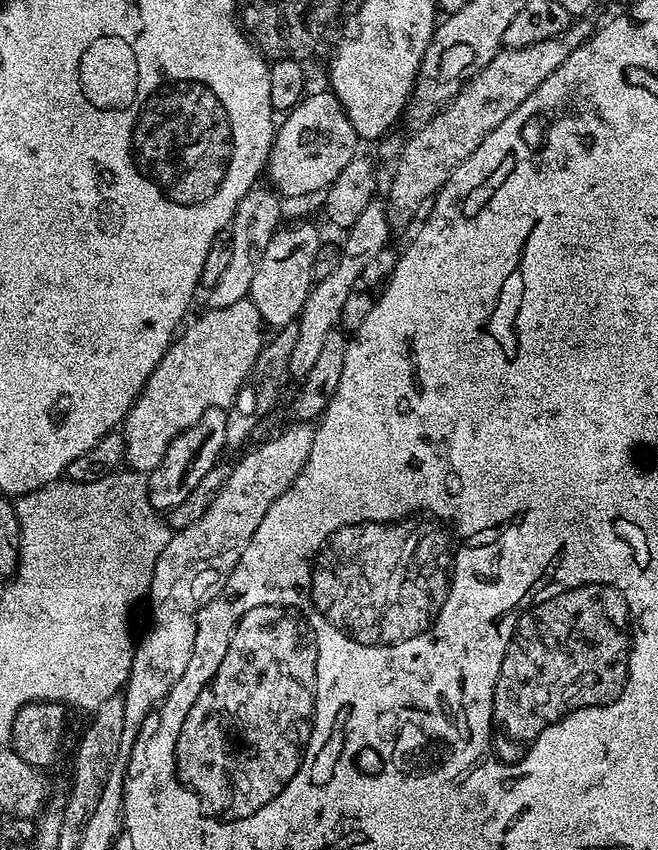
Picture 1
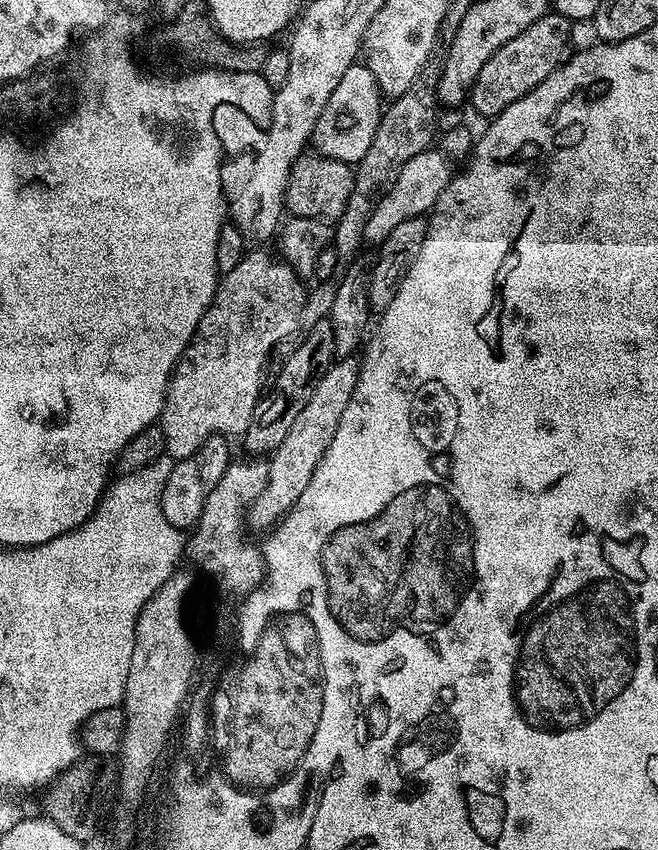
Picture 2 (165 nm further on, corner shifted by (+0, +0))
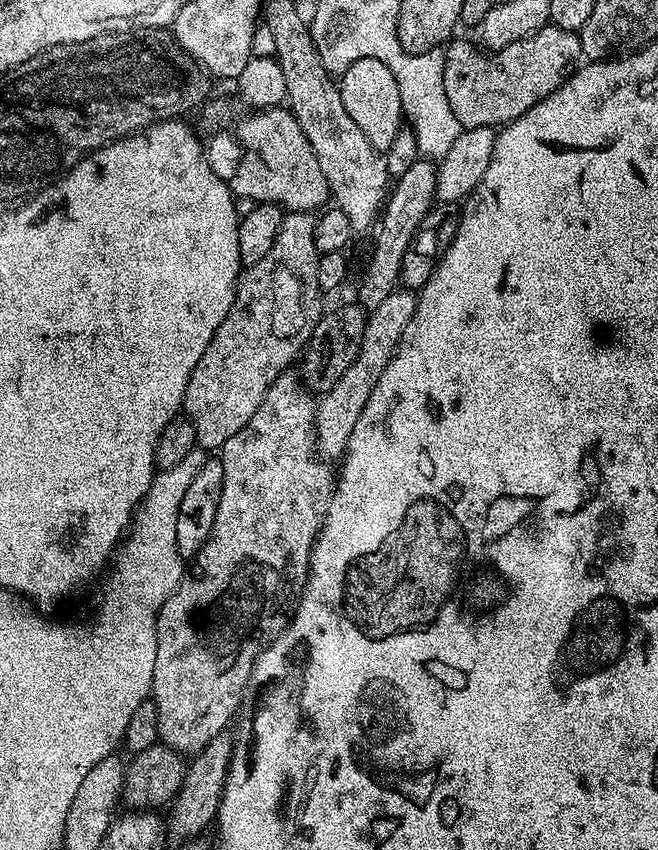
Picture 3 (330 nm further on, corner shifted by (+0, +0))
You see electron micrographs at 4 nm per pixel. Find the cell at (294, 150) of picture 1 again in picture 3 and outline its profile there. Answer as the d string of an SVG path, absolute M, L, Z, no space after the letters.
M378 56L358 58L358 62L351 64L339 77L338 87L346 112L358 124L358 129L362 130L377 151L387 153L390 142L394 142L400 132L402 117L406 112L406 100L400 91L400 81L394 78L391 67Z

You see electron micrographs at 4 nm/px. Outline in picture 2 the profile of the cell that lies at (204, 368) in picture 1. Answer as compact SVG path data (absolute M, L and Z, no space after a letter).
M264 250L252 251L242 258L242 262L238 262L238 266L234 266L234 270L219 277L214 298L206 314L202 314L202 322L198 322L198 330L180 355L176 371L168 383L158 427L164 435L165 453L173 461L190 458L190 454L199 450L212 436L243 437L244 431L250 426L254 406L262 395L260 383L264 380L264 363L268 355L287 336L301 331L303 308L308 301L305 281L279 255L260 252Z

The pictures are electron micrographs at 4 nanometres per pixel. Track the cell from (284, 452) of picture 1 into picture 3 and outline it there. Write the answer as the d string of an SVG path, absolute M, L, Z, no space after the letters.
M397 290L378 302L378 306L367 313L366 330L362 330L362 350L358 350L358 358L334 386L319 397L316 405L316 422L314 435L316 451L325 461L339 461L348 450L350 434L354 434L354 426L358 422L358 414L366 410L366 402L370 402L370 394L374 394L374 386L378 386L378 378L382 378L382 370L396 353L402 334L416 313L417 293L412 290Z

